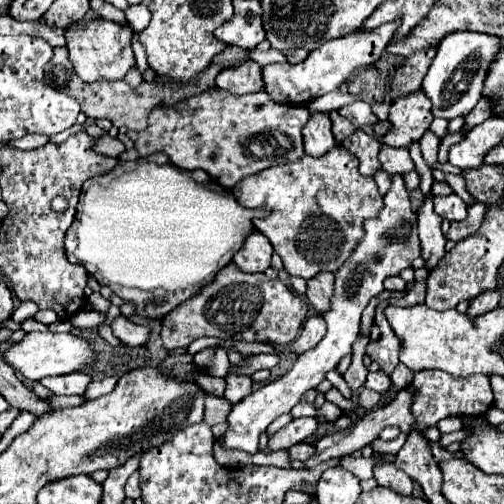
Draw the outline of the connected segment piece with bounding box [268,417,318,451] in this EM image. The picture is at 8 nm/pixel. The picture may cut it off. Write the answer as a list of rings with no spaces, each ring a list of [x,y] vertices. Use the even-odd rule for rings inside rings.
[[[300,417],[282,427],[278,433],[274,433],[268,439],[268,449],[270,451],[280,451],[280,449],[290,449],[296,443],[306,441],[318,427],[318,421],[314,417]]]

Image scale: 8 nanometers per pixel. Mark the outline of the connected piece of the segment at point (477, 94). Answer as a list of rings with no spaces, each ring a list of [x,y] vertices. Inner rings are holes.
[[[470,31],[450,33],[442,39],[438,53],[422,81],[422,91],[432,101],[430,111],[434,113],[434,117],[442,117],[450,121],[454,117],[466,117],[474,109],[474,105],[482,97],[486,69],[490,67],[494,53],[498,53],[498,45],[500,45],[498,37],[490,37],[484,33],[470,33]],[[462,47],[478,47],[478,49],[462,49]]]

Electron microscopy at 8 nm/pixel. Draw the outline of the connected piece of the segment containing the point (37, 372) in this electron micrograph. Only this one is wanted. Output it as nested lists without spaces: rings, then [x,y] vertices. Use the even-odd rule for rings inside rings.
[[[26,333],[20,343],[12,343],[4,353],[2,359],[16,371],[20,371],[24,377],[32,381],[40,381],[48,375],[66,375],[74,369],[88,369],[96,363],[96,353],[92,351],[92,345],[76,337],[72,333]]]

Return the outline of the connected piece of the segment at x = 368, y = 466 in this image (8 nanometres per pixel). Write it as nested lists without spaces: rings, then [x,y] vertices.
[[[342,457],[340,461],[340,467],[348,467],[358,479],[372,479],[374,477],[374,467],[376,467],[376,461],[370,457],[370,459],[364,459],[364,457]]]

